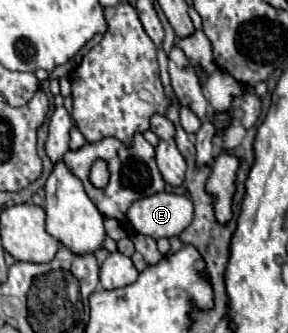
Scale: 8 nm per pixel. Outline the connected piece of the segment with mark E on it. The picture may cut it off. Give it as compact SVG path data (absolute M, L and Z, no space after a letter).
M156 193L132 203L126 215L130 227L152 239L180 235L192 221L192 201L176 193Z

